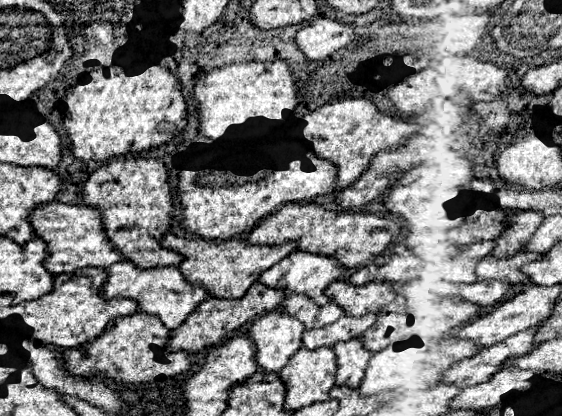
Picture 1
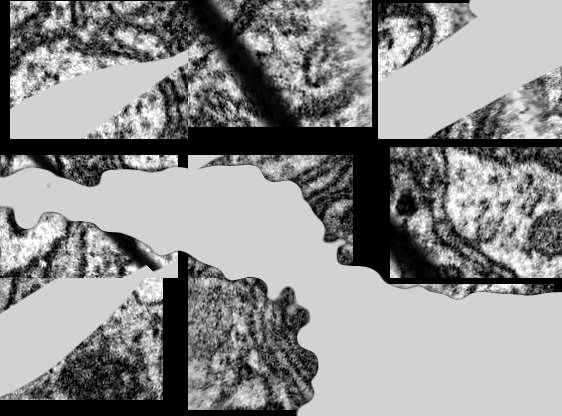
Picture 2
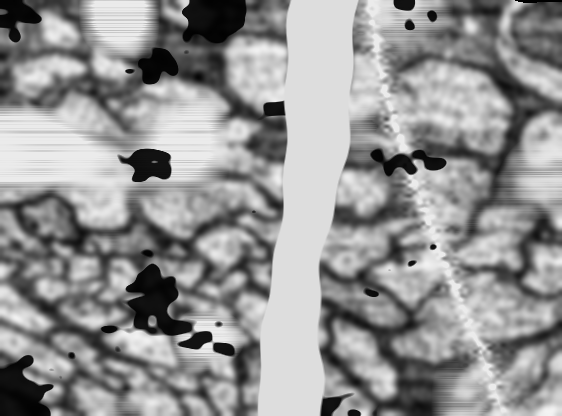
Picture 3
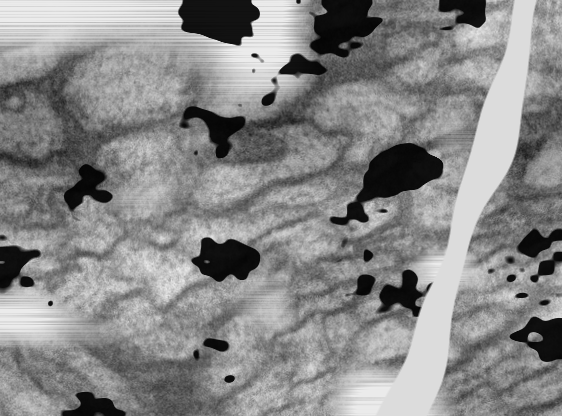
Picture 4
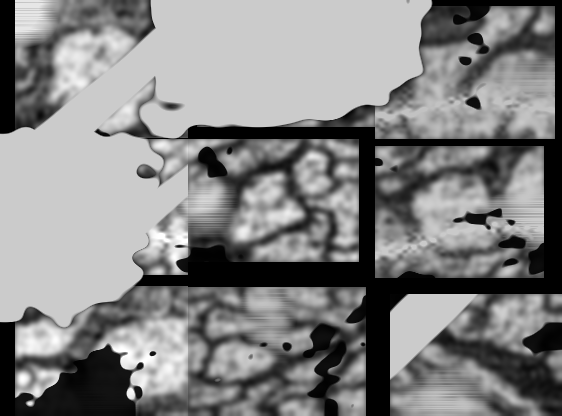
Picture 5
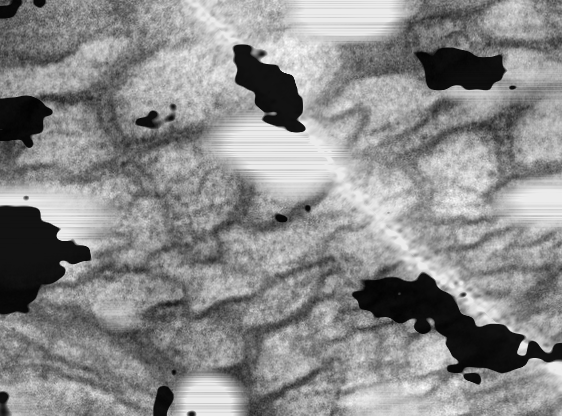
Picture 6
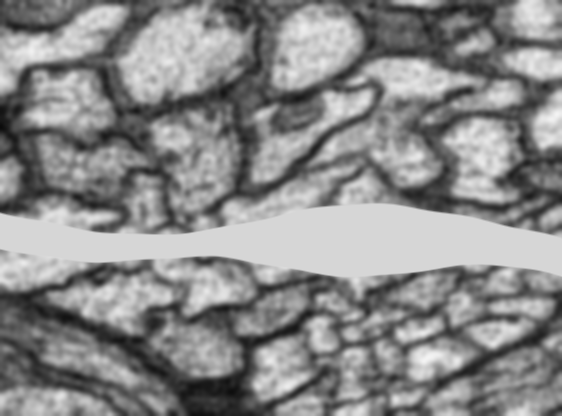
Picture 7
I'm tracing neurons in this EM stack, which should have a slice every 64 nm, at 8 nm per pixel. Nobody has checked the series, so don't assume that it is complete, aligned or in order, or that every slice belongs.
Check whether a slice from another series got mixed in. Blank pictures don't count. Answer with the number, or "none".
2

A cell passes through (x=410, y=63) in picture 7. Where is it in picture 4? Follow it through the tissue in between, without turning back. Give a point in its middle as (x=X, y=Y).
(x=374, y=116)

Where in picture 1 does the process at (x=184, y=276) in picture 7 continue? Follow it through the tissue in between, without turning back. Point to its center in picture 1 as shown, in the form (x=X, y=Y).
(x=165, y=292)

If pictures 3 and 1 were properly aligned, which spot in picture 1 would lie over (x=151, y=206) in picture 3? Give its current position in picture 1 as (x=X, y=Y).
(x=391, y=226)

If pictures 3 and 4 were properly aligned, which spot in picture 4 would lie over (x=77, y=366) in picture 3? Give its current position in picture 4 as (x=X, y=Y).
(x=473, y=382)

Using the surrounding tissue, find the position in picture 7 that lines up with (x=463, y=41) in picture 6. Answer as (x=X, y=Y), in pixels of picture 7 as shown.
(x=473, y=36)

